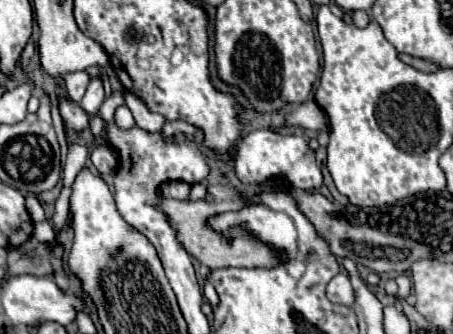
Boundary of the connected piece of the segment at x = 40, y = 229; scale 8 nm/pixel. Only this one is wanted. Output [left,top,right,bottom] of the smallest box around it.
[32,218,56,242]

